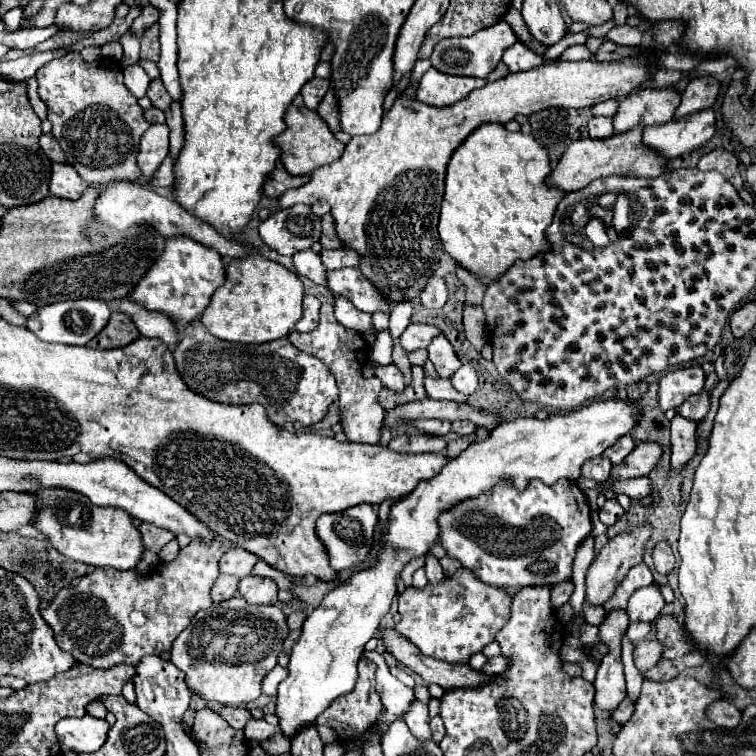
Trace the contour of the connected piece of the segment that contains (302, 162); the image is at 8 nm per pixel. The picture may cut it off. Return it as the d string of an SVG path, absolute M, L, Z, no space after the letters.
M290 105L286 109L284 115L286 121L286 131L280 133L274 143L280 147L280 161L286 167L288 173L292 175L306 175L322 165L328 165L332 161L336 161L342 151L344 151L344 143L340 143L334 133L328 129L328 125L322 121L322 117L316 111L310 111L306 107L294 107Z

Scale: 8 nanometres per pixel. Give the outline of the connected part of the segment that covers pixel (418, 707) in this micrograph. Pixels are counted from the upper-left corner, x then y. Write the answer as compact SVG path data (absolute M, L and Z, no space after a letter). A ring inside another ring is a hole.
M414 701L414 705L410 705L410 713L404 717L404 723L408 725L410 733L418 739L418 741L428 741L432 739L432 733L430 733L430 717L428 717L428 705L420 703L420 701Z

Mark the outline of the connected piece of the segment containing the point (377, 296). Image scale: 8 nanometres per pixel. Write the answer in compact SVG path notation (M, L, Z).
M338 269L328 273L328 291L348 297L364 313L390 313L390 301L360 269Z

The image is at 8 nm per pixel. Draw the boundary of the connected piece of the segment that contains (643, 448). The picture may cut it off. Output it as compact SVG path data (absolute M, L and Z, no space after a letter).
M638 443L634 447L634 451L622 461L622 465L614 465L610 477L618 477L618 479L628 479L628 477L646 477L650 473L650 469L658 463L662 455L662 449L658 449L658 445L654 443Z

